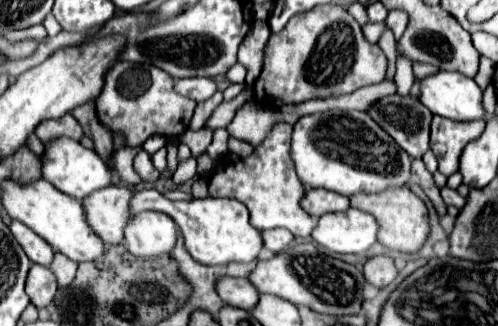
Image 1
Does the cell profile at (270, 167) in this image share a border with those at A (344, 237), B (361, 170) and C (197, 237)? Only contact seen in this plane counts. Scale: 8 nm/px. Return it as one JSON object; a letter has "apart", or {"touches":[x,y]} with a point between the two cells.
{"A":{"touches":[313,228]},"B":{"touches":[293,160]},"C":{"touches":[241,203]}}

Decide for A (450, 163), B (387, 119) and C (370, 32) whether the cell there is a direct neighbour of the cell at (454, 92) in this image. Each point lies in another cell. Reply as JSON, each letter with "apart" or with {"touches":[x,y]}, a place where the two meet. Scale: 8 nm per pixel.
{"A":{"touches":[458,121]},"B":{"touches":[425,106]},"C":"apart"}

